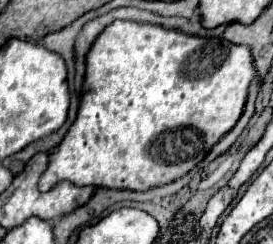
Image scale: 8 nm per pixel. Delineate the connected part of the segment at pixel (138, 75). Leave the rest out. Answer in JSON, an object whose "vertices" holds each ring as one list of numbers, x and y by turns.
{"vertices":[[115,21,103,33,95,39,95,45,91,47,91,53,87,55,87,71,85,71,85,83,83,83,83,97,79,105,79,113,71,129,67,131,65,139,55,147,51,153,51,161,47,167,47,173,43,173,39,181,41,191,49,191,57,181,71,181,75,185,95,185,95,187,109,187,109,189,133,189,133,191,145,191,149,187,171,183,179,177,183,177,187,171,191,171,203,157,211,151,215,143,219,143,239,121,247,95,249,85,257,77,257,69,253,65,253,55,247,45,233,45,223,39,207,39,189,35,177,29,167,29,163,25,147,25,139,21]]}

